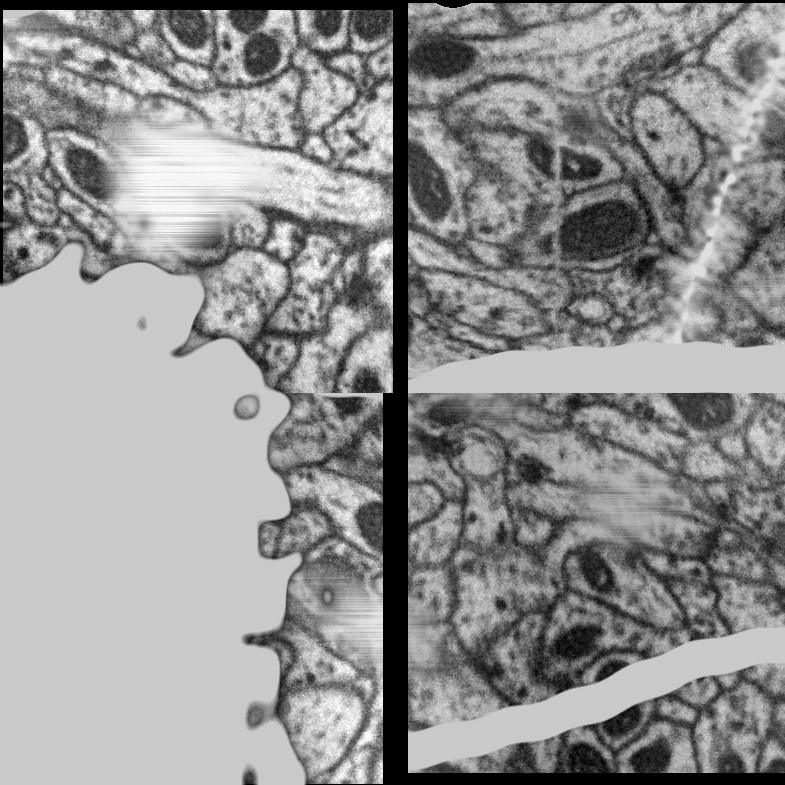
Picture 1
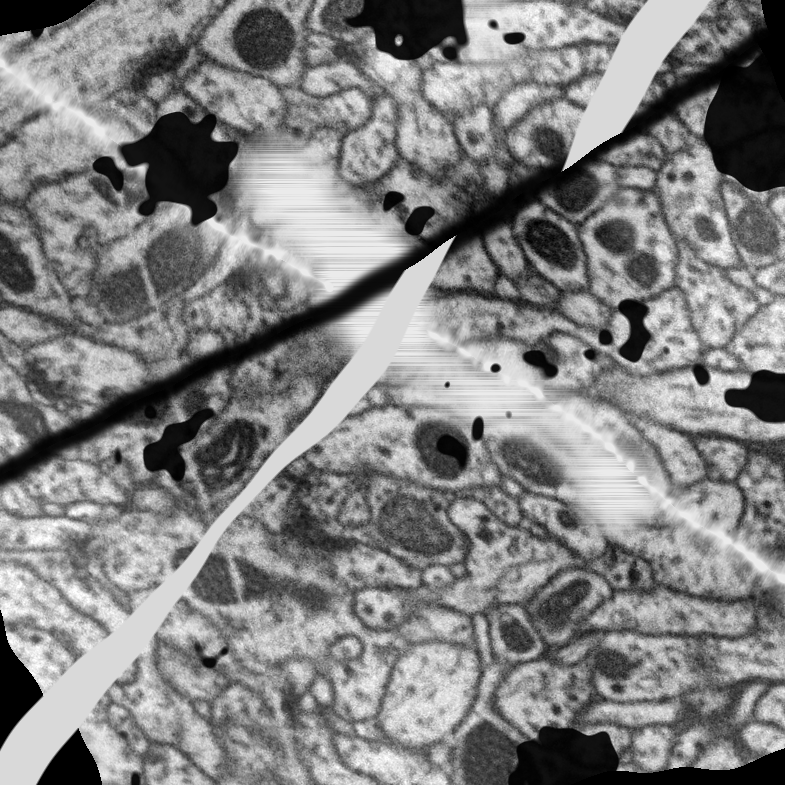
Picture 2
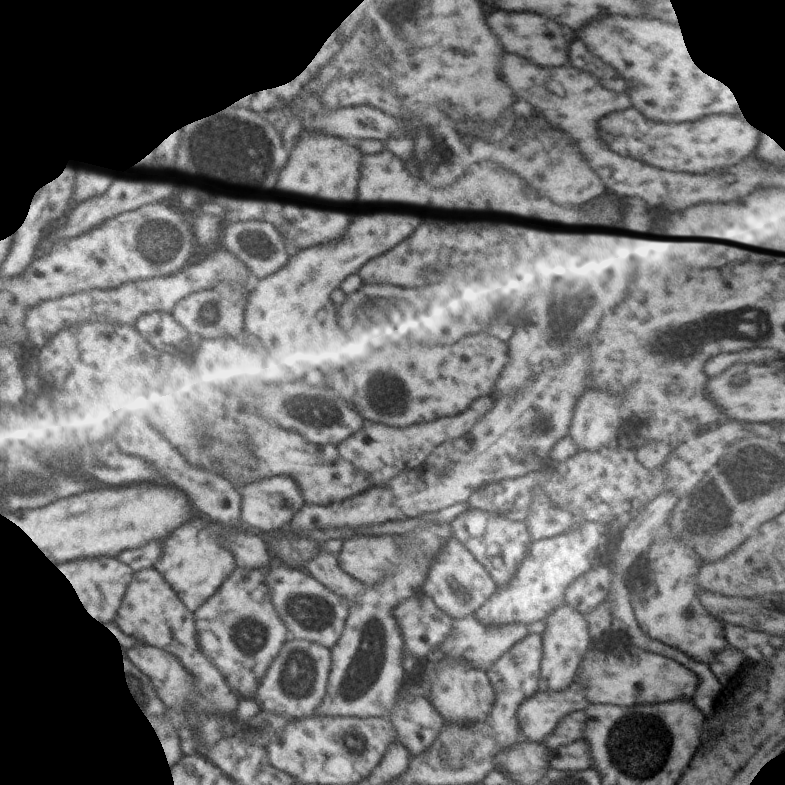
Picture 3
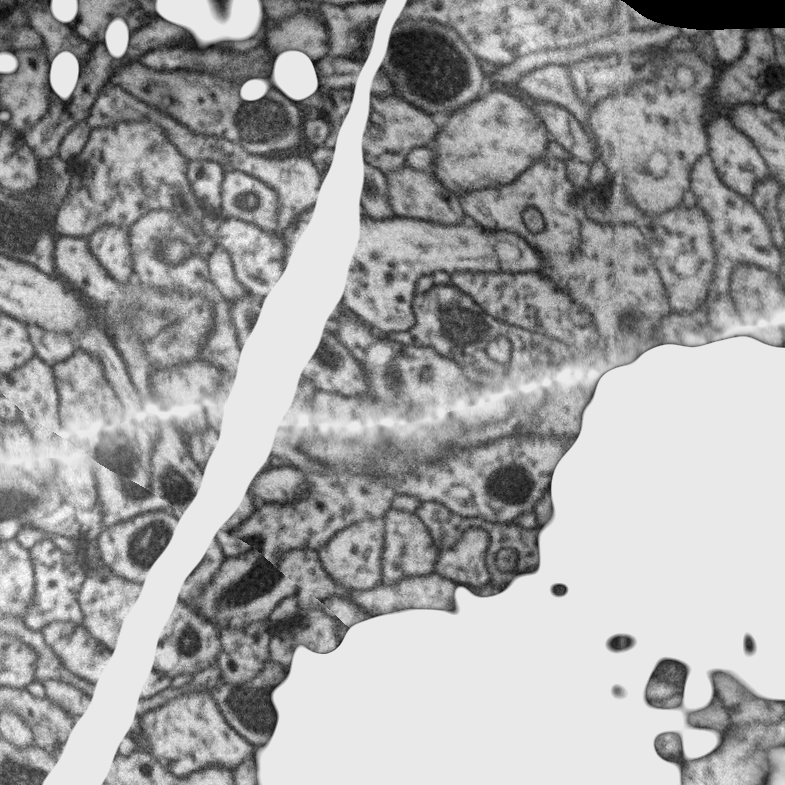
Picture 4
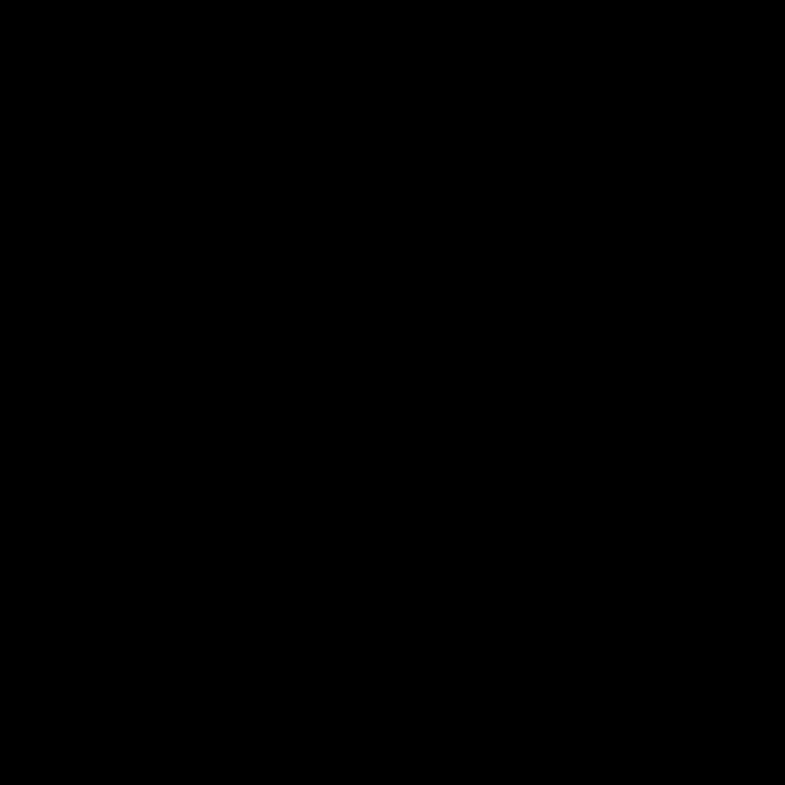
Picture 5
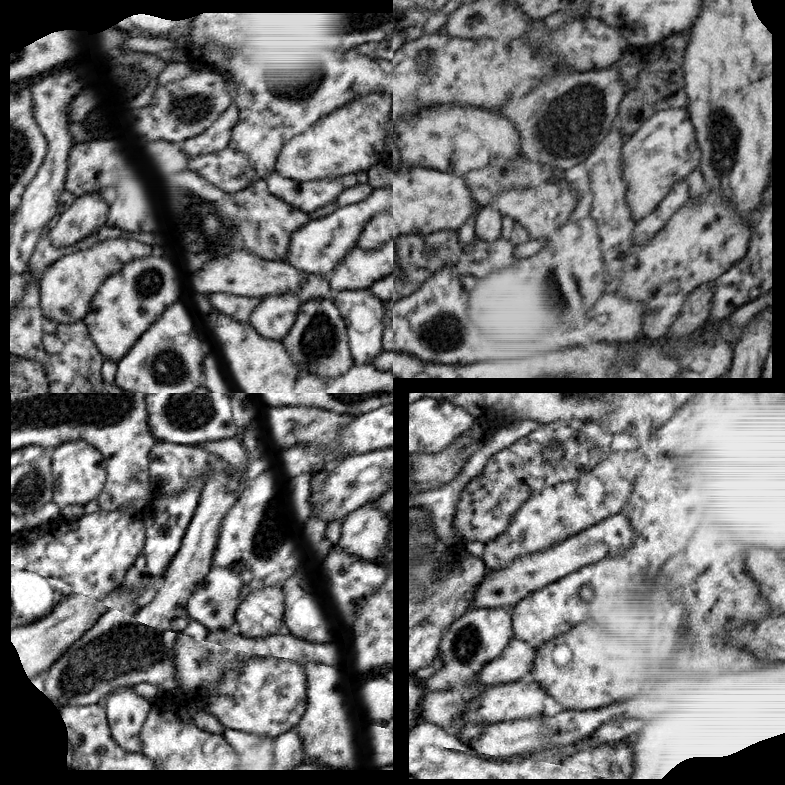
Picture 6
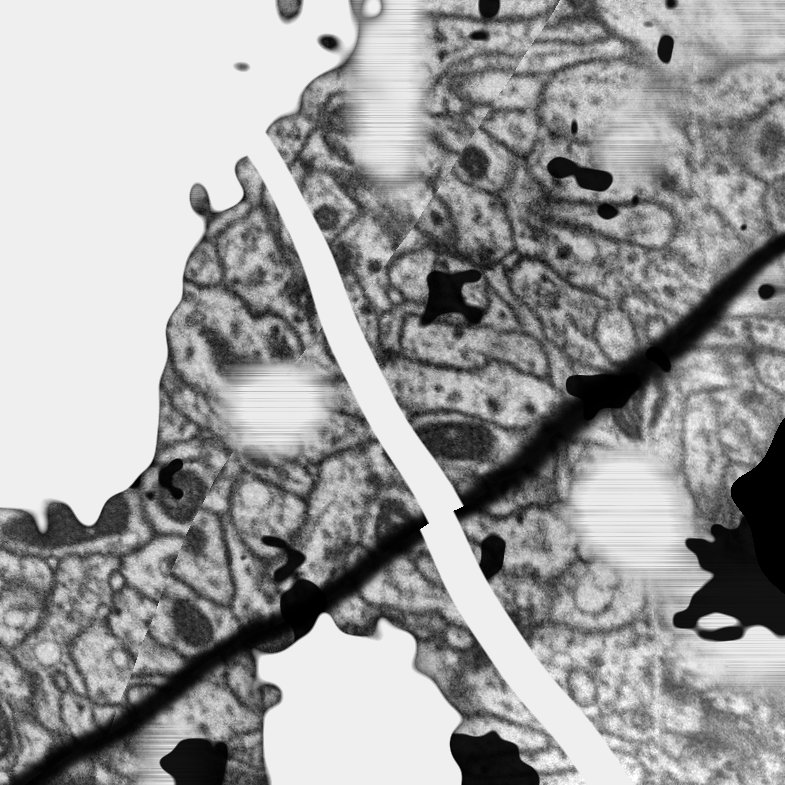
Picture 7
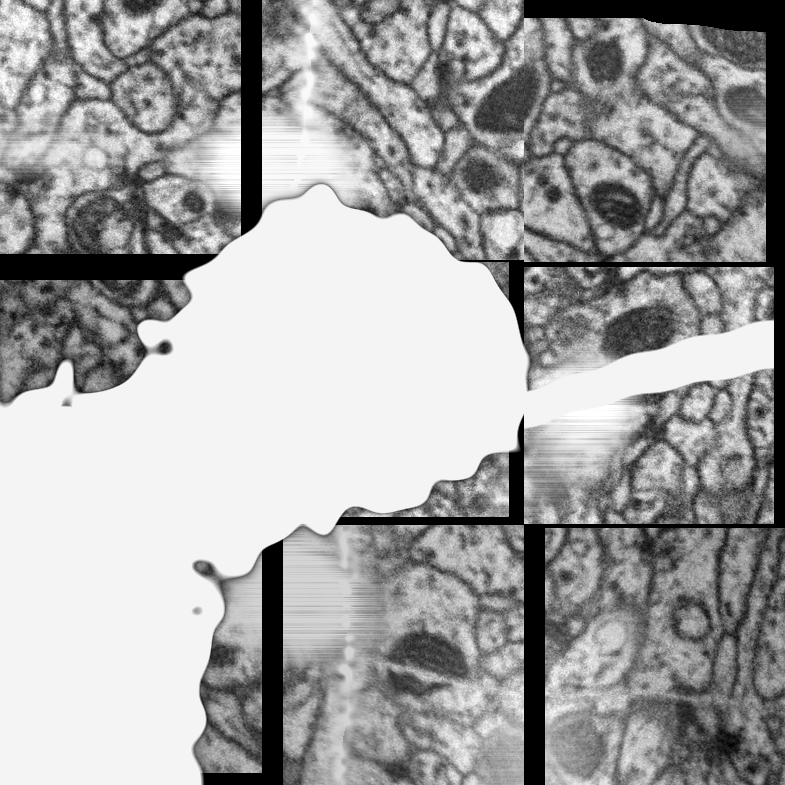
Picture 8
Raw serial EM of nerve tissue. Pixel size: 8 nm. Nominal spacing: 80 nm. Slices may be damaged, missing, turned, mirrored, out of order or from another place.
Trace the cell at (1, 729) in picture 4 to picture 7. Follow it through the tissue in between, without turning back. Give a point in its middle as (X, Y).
(82, 591)

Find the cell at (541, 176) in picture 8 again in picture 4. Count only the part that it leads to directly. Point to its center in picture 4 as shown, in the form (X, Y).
(148, 549)

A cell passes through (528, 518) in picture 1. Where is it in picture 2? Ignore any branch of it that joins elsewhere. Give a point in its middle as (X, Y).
(477, 132)

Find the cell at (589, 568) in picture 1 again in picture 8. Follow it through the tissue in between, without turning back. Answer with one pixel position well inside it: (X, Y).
(616, 193)

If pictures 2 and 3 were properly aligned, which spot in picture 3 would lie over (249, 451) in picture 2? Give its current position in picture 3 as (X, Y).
(547, 323)

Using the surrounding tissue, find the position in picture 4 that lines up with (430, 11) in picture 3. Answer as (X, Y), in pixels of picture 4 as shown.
(669, 76)

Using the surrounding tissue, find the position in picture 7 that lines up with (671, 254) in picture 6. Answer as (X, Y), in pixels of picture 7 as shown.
(753, 423)

